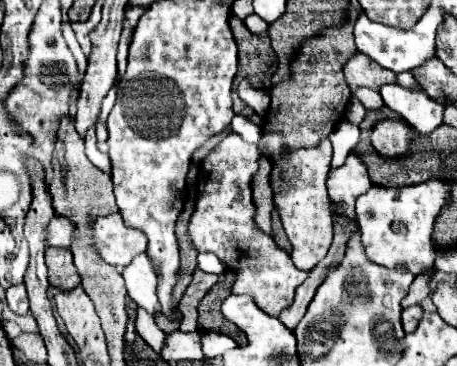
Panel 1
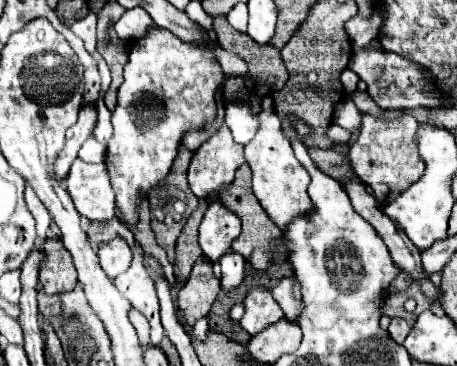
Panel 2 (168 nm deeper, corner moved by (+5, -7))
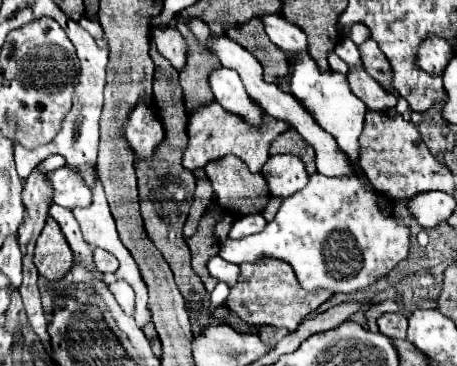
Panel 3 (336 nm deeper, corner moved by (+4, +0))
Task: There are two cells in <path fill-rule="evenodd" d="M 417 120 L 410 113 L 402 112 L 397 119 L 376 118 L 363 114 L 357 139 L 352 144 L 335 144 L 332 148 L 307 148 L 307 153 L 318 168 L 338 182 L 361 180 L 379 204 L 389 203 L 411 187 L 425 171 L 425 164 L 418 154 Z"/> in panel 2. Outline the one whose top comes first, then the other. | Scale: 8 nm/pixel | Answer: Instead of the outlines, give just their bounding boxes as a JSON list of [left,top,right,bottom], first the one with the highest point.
[[350,112,425,204],[306,142,359,183]]

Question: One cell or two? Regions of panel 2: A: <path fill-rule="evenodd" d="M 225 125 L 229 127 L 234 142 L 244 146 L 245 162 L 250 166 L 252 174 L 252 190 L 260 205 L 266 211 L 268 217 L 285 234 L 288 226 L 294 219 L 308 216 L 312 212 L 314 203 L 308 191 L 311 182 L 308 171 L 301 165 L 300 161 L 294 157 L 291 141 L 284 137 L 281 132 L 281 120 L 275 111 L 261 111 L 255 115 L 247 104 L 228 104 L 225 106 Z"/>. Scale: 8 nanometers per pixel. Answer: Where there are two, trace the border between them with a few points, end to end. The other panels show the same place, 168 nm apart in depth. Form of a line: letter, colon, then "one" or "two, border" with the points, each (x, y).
A: two, border (258, 114), (253, 137), (244, 146)

